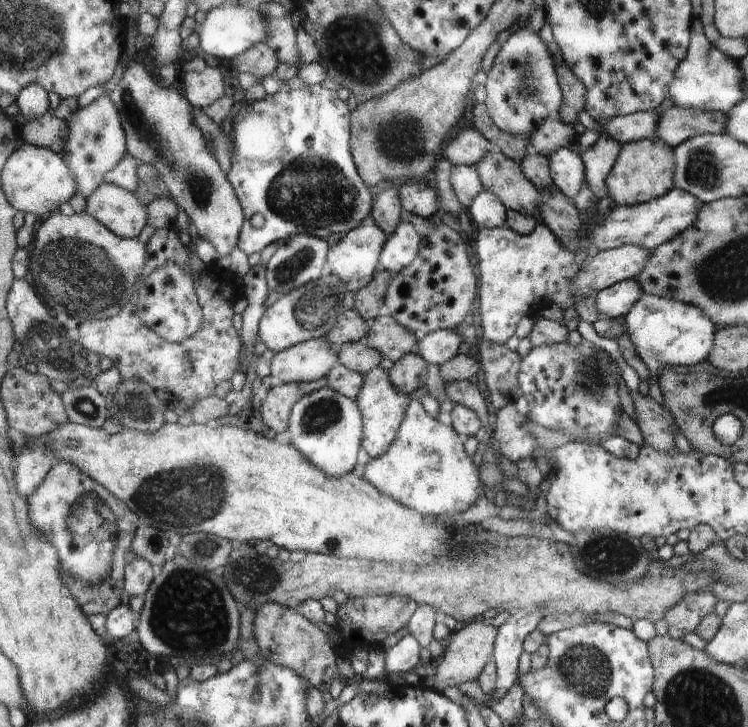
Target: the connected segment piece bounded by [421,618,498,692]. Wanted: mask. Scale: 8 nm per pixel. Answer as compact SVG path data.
M483 618L459 625L455 631L449 633L450 644L446 646L435 674L421 680L421 683L426 687L442 692L446 687L456 687L457 684L476 680L484 670L486 663L493 658L497 634L498 628L485 622Z

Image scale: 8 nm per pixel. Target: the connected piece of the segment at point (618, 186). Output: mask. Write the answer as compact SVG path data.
M654 139L623 143L611 176L607 178L608 194L617 205L634 206L663 197L675 188L676 158L672 146Z

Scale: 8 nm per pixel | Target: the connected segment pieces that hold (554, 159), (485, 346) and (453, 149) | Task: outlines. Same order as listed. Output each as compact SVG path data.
M567 148L556 150L548 158L553 184L566 195L570 204L574 204L574 196L580 192L584 180L587 180L583 159L579 153Z
M480 340L480 368L486 374L485 383L492 398L495 412L521 396L517 374L521 362L518 352L511 351L505 344Z
M464 128L444 143L442 155L454 165L476 166L492 148L492 144L478 130Z

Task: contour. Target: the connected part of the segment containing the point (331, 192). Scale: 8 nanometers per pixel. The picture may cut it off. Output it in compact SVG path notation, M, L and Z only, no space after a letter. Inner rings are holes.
M280 84L278 92L262 100L250 100L232 119L230 139L232 158L227 178L232 178L240 202L244 202L246 216L244 234L239 234L238 246L248 256L262 252L272 242L299 234L311 234L325 240L332 233L341 235L358 228L363 219L372 214L372 200L364 180L356 170L351 154L351 111L346 101L336 95L336 91L314 84L302 89L291 89ZM260 214L264 224L256 228L252 216Z

